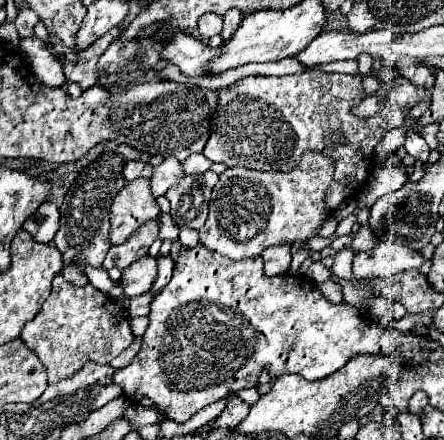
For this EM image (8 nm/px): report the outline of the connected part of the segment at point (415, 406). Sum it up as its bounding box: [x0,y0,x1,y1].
[410,392,428,416]

